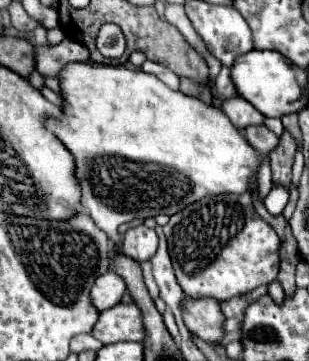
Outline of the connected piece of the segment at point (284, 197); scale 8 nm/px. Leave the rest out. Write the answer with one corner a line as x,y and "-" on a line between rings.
274,185
272,191
268,193
268,197
264,199
264,205
272,215
280,215
284,211
286,203
288,203
288,189
284,185

